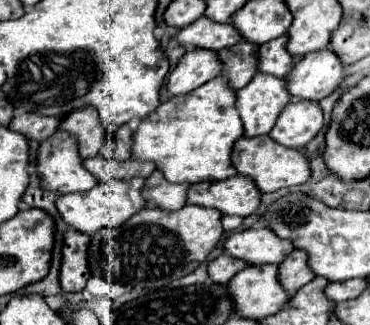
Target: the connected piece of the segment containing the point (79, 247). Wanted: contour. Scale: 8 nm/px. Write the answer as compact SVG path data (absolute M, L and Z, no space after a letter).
M68 230L64 236L62 248L62 270L60 270L60 284L64 292L80 292L84 290L88 278L88 238L78 230Z

